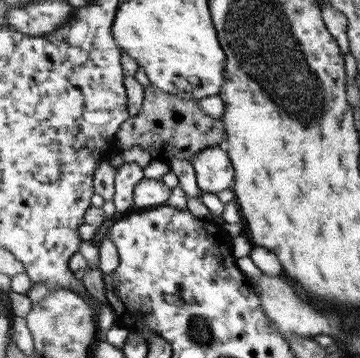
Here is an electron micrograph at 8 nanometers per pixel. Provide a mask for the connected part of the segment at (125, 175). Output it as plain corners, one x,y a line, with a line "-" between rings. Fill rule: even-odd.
138,162
124,163
116,174
116,210
124,216
127,210
136,206
135,191
146,178
144,168

